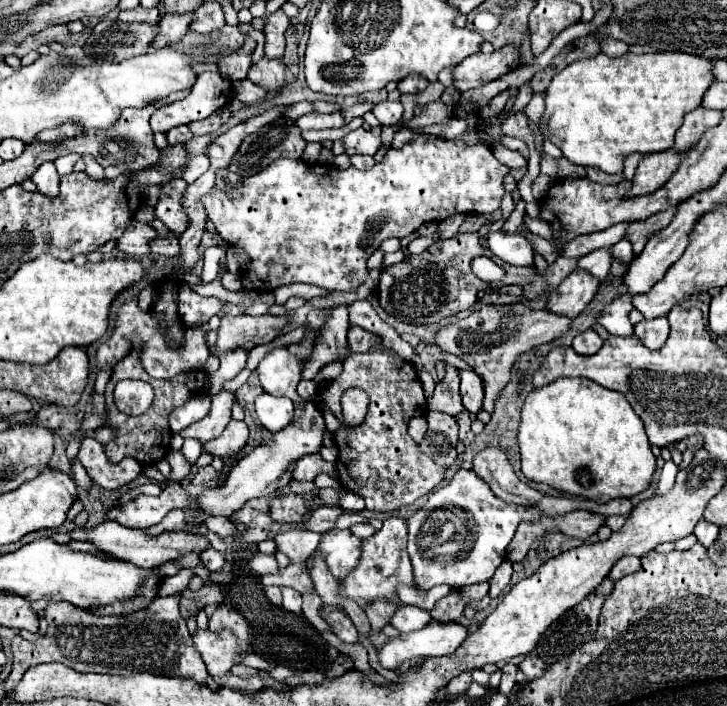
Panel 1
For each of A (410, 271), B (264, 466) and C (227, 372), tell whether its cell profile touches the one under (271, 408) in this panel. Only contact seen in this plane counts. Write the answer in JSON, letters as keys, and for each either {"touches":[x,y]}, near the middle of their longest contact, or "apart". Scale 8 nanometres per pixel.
{"A":"apart","B":{"touches":[282,428]},"C":"apart"}

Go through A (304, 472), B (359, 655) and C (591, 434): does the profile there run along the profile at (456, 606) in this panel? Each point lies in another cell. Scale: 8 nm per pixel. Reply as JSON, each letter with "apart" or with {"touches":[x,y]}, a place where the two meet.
{"A":"apart","B":"apart","C":"apart"}

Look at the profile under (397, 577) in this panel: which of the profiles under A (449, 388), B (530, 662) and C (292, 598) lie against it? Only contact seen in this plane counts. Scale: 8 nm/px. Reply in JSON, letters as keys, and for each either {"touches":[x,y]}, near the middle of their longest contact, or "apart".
{"A":"apart","B":"apart","C":"apart"}

